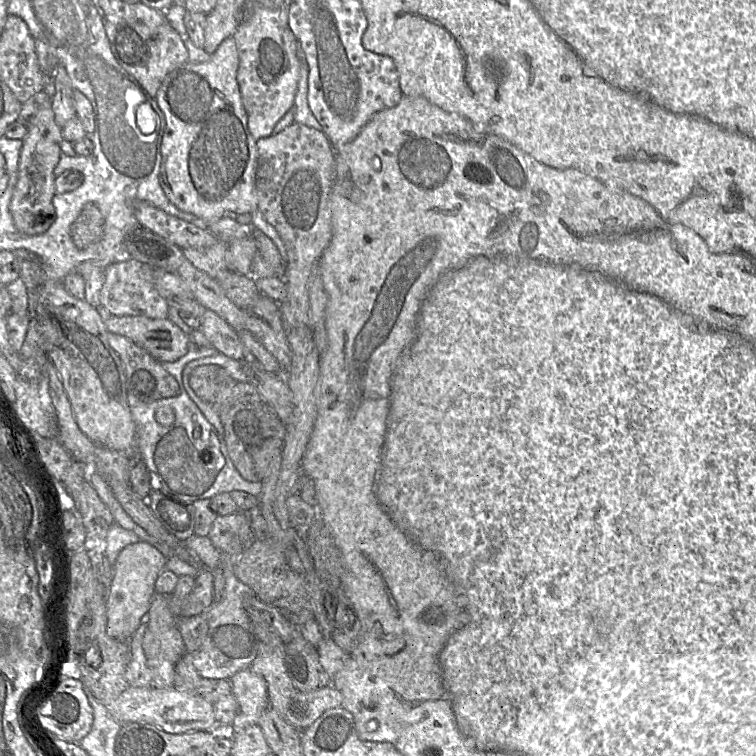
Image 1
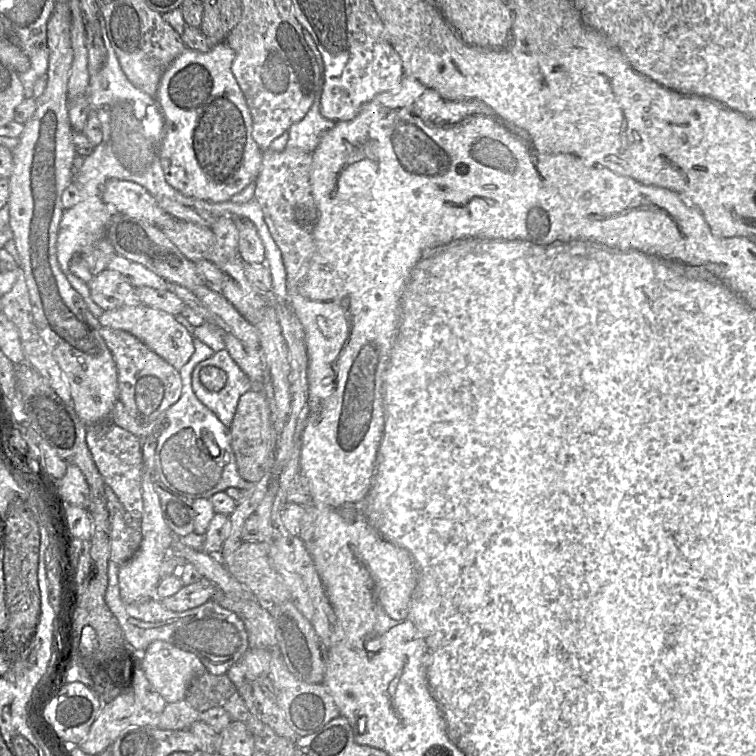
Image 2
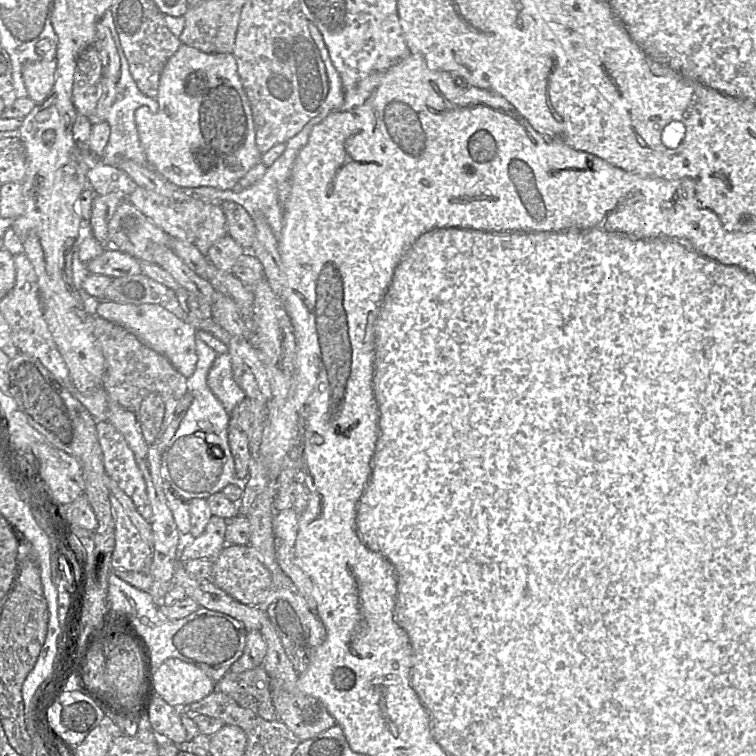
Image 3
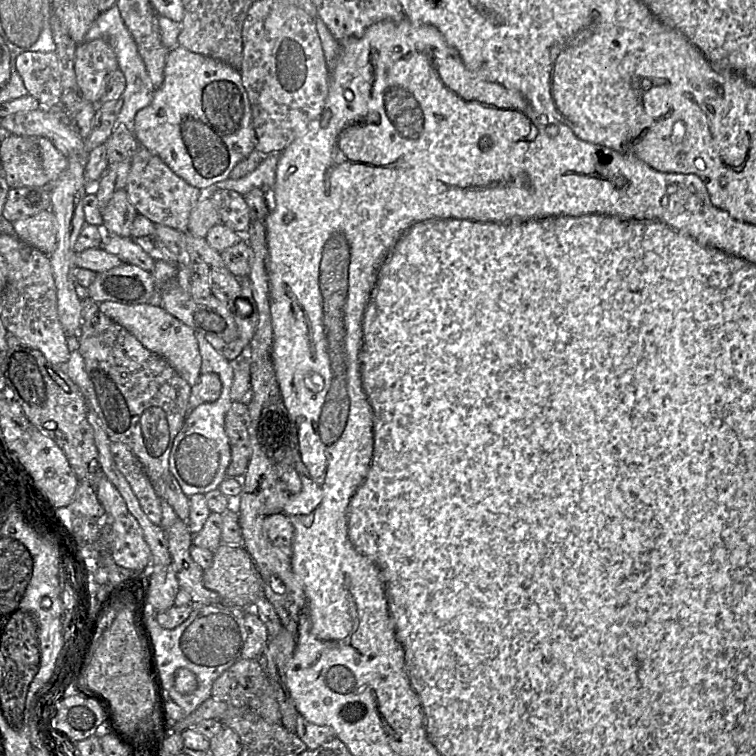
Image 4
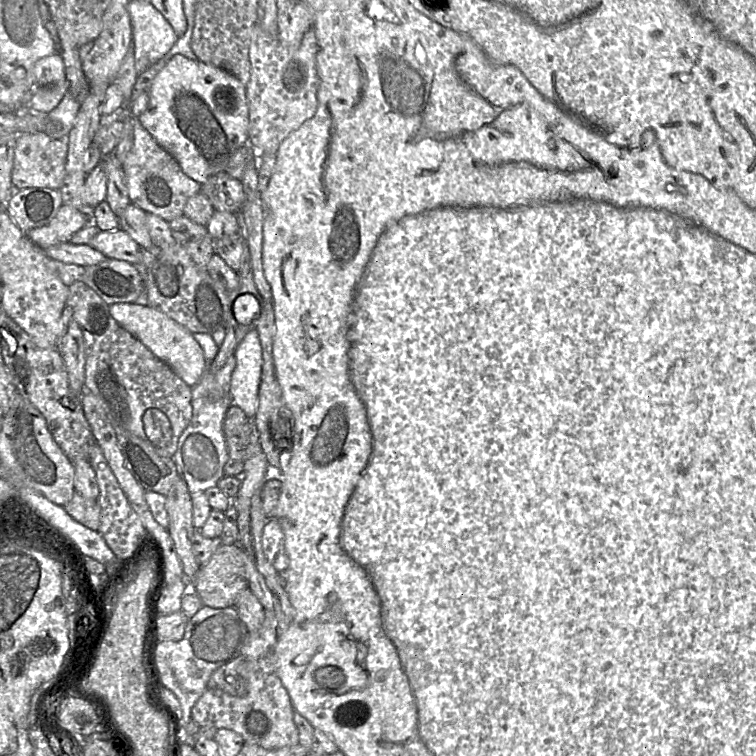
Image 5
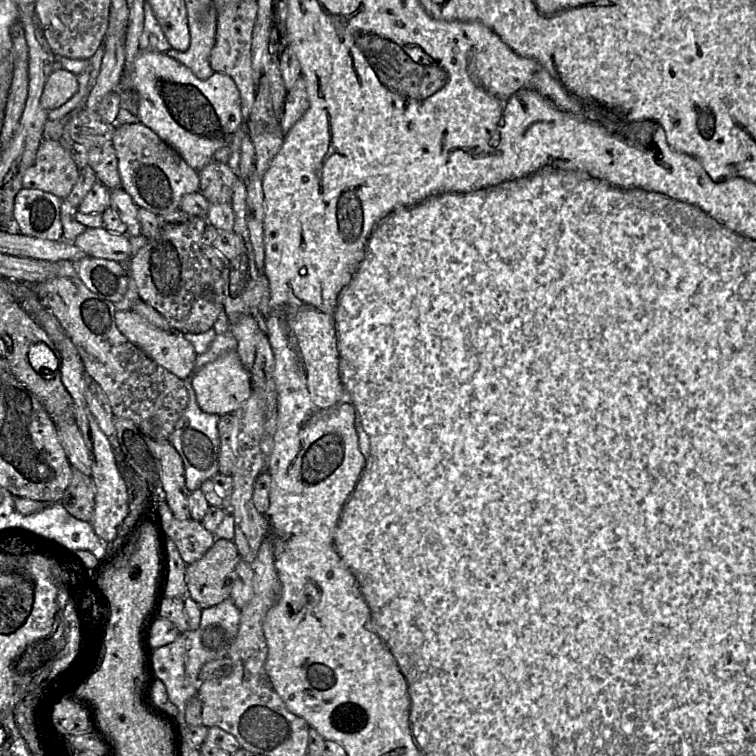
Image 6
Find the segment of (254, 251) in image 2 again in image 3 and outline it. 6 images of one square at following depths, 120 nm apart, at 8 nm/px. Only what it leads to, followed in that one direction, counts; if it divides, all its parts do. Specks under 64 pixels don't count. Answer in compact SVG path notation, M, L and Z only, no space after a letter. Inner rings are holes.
M225 201L220 205L230 235L245 251L250 251L255 239L255 226L252 217L239 204Z

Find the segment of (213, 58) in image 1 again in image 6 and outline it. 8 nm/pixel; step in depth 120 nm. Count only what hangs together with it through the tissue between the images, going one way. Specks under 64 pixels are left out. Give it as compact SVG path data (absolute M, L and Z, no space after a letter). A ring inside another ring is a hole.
M140 51L134 62L131 82L139 98L137 116L140 121L175 149L186 163L198 172L214 161L214 153L218 149L229 147L236 133L245 125L238 88L226 74L214 72L208 79L201 80L188 67L165 53Z

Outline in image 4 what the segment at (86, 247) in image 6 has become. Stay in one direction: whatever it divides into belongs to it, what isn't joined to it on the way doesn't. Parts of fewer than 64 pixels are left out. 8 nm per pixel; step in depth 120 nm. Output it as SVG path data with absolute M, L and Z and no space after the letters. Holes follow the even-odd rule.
M105 235L101 247L119 257L123 263L136 265L146 271L152 271L155 260L149 256L131 237Z

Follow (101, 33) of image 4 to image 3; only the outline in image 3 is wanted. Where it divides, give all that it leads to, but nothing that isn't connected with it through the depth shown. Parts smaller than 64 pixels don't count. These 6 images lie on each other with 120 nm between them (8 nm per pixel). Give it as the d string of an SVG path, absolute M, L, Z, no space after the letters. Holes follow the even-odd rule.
M110 9L105 12L101 22L110 29L112 39L120 58L121 68L120 77L116 83L116 99L111 108L108 110L108 114L105 119L110 128L109 140L100 160L110 166L117 166L121 160L132 160L141 165L148 165L145 152L139 140L134 114L141 106L147 106L152 113L156 113L158 111L158 103L155 98L150 98L143 94L136 85L130 73L129 64L116 32Z

